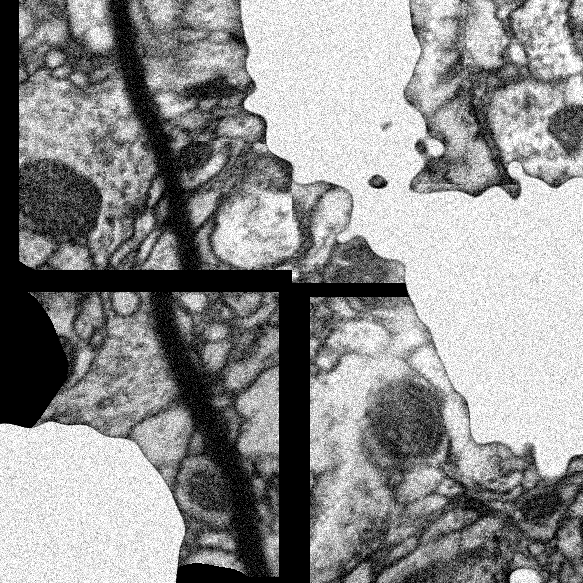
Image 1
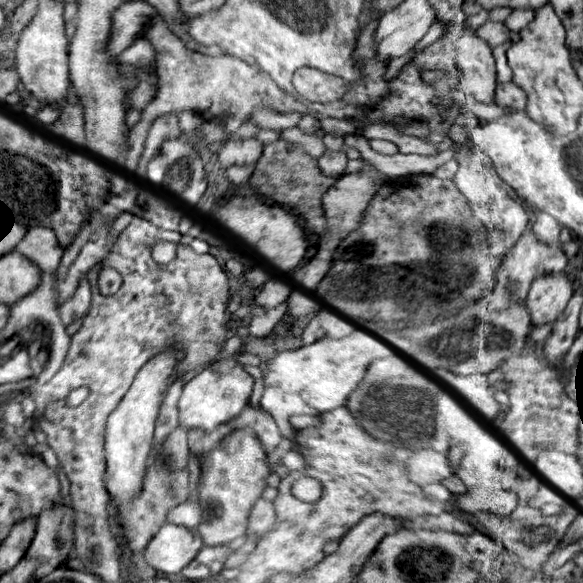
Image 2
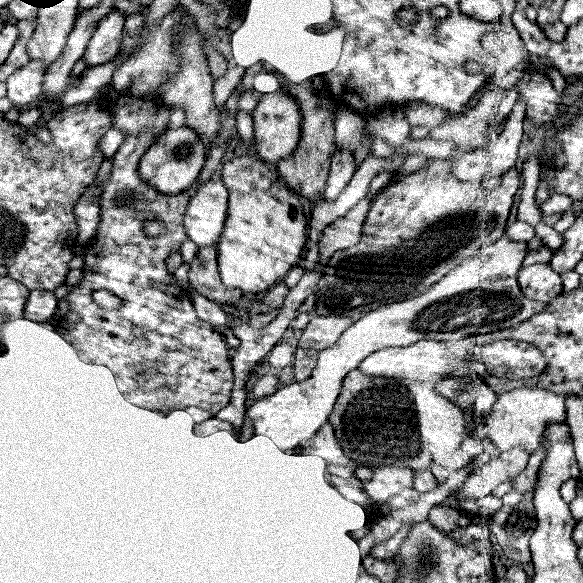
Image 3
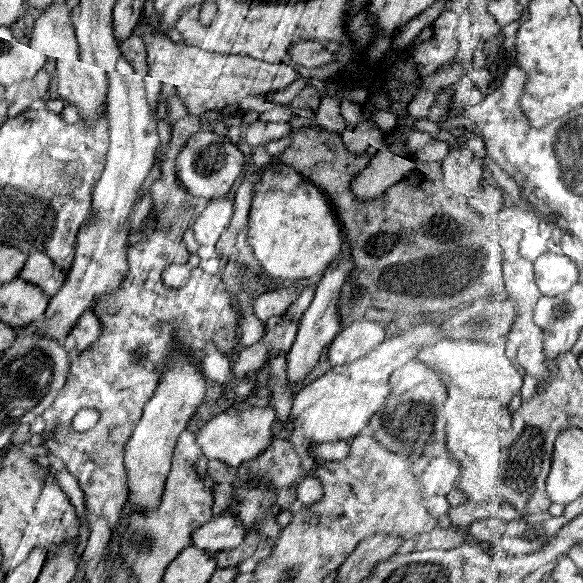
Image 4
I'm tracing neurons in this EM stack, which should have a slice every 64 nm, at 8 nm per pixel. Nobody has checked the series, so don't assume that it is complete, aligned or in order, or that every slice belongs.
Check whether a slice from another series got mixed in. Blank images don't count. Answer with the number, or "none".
none

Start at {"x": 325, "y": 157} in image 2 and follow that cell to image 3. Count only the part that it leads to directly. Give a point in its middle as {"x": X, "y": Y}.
{"x": 342, "y": 168}

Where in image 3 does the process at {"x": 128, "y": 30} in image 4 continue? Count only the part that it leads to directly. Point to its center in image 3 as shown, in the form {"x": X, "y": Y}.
{"x": 104, "y": 48}

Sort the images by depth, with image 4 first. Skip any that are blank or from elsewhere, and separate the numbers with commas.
4, 2, 1, 3

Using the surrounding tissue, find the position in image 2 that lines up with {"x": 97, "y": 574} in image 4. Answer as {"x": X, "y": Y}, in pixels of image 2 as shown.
{"x": 83, "y": 551}

